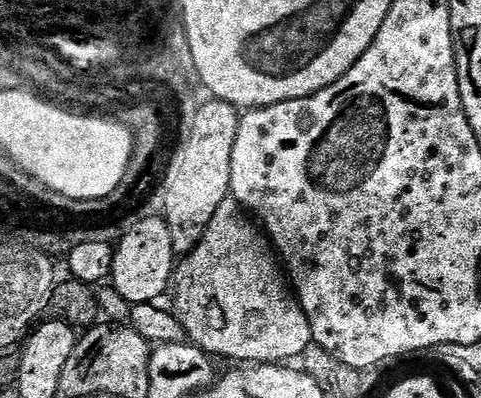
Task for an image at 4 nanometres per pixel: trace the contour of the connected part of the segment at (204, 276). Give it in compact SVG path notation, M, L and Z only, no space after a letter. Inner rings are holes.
M232 196L226 198L224 204L220 204L220 208L216 208L216 216L212 216L212 220L207 224L204 236L200 240L200 244L197 248L193 250L191 254L185 255L185 257L177 263L172 279L172 295L173 294L174 306L172 305L172 310L173 313L177 314L187 339L189 339L193 345L199 346L202 350L205 350L207 354L213 356L215 359L231 358L231 360L234 361L231 363L234 364L286 364L291 361L289 358L301 359L303 355L305 355L307 348L314 342L308 316L302 311L302 306L299 304L297 297L288 289L287 283L284 281L283 271L276 261L276 254L272 249L271 243L264 237L263 231L251 221L247 211L243 210L237 200Z

